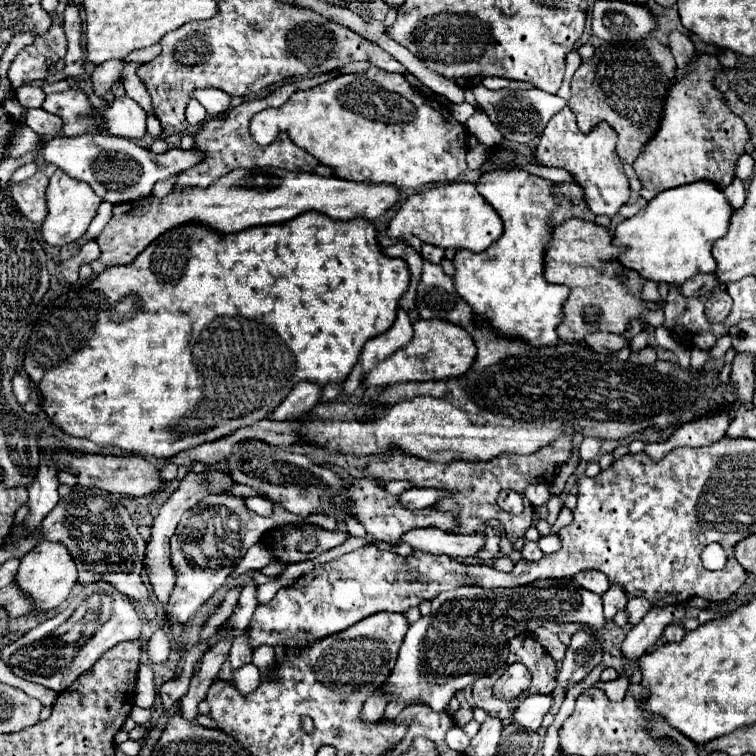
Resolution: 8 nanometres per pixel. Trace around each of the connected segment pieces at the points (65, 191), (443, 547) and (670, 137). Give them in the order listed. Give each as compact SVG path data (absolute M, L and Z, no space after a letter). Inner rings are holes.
M56 170L54 176L50 178L50 184L46 188L46 204L48 204L48 216L42 224L42 238L46 244L50 246L66 246L70 242L80 240L90 222L96 216L96 208L100 206L100 198L92 192L92 188L88 184L82 184L80 180L70 178L66 172Z
M416 528L402 536L402 542L416 550L451 557L476 556L484 546L484 534L448 534L436 528Z
M702 54L692 68L688 68L688 74L670 86L660 128L634 162L634 170L642 182L640 196L644 200L652 200L664 190L696 180L712 180L718 188L726 188L734 180L734 164L744 154L742 148L750 134L744 122L730 112L722 92L712 86L720 70L722 66L716 56ZM702 108L706 108L706 112L702 112Z

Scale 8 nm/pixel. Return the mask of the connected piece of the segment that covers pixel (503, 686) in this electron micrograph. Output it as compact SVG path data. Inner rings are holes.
M512 664L494 684L494 694L496 694L496 698L510 702L510 700L518 698L522 692L526 692L528 684L530 684L528 668L524 664Z

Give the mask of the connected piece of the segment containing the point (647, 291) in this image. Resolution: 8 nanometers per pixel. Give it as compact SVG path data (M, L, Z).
M644 280L641 298L646 301L658 301L660 296L658 293L657 284L651 280Z

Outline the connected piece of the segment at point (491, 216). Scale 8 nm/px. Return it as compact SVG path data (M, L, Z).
M452 182L444 186L426 188L404 200L394 218L390 220L388 232L390 238L400 234L414 234L422 242L440 246L440 248L466 248L472 252L486 250L498 236L502 236L502 220L496 210L478 194L476 186L470 182Z

